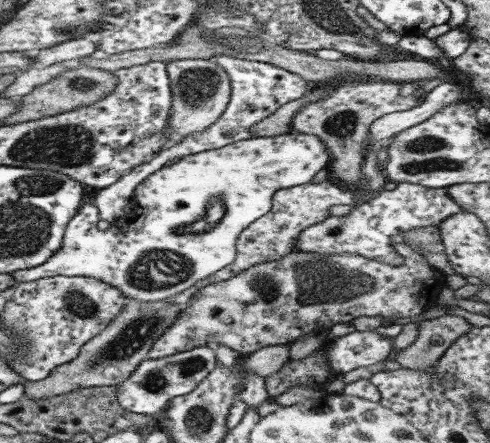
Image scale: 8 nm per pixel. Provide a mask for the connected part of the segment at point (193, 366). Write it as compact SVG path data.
M205 345L163 358L147 358L122 383L116 385L118 403L129 412L150 415L162 427L168 419L170 400L189 394L204 379L217 366L215 355L214 347Z

